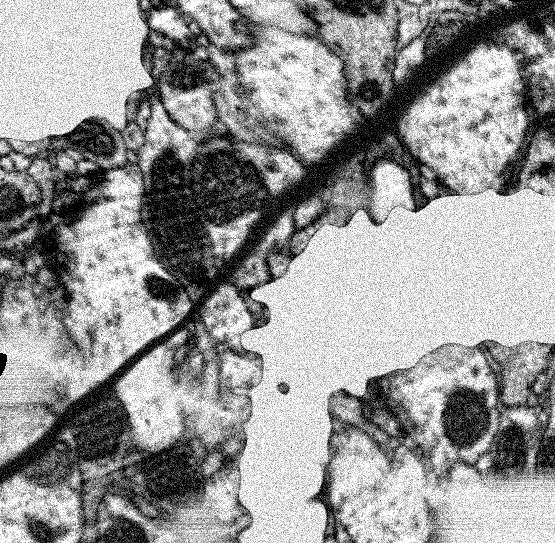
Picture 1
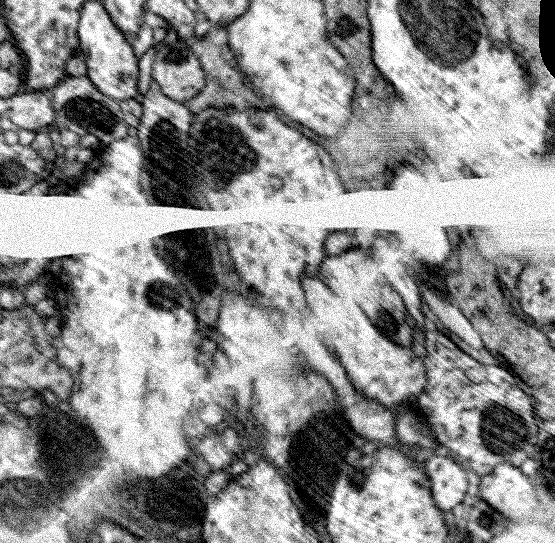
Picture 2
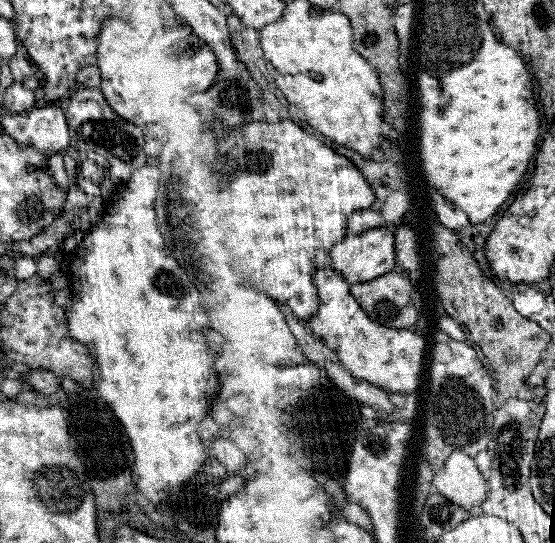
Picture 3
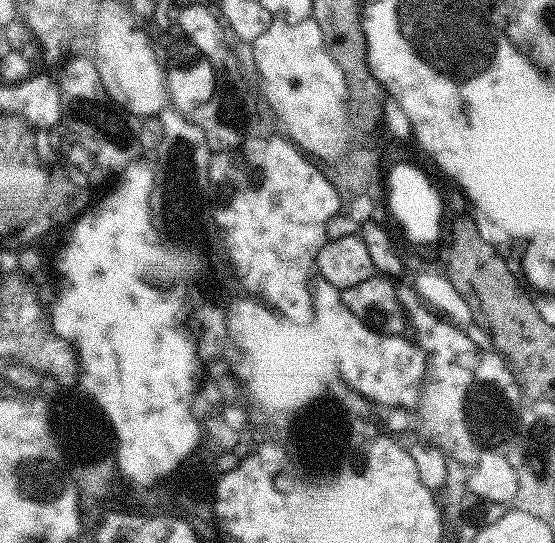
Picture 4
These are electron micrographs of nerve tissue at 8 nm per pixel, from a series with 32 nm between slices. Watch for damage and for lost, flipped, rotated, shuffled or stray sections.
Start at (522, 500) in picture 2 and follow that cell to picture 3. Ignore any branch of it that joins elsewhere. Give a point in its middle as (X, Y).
(460, 481)

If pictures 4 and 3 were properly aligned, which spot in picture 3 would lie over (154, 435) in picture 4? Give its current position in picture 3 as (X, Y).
(165, 454)

